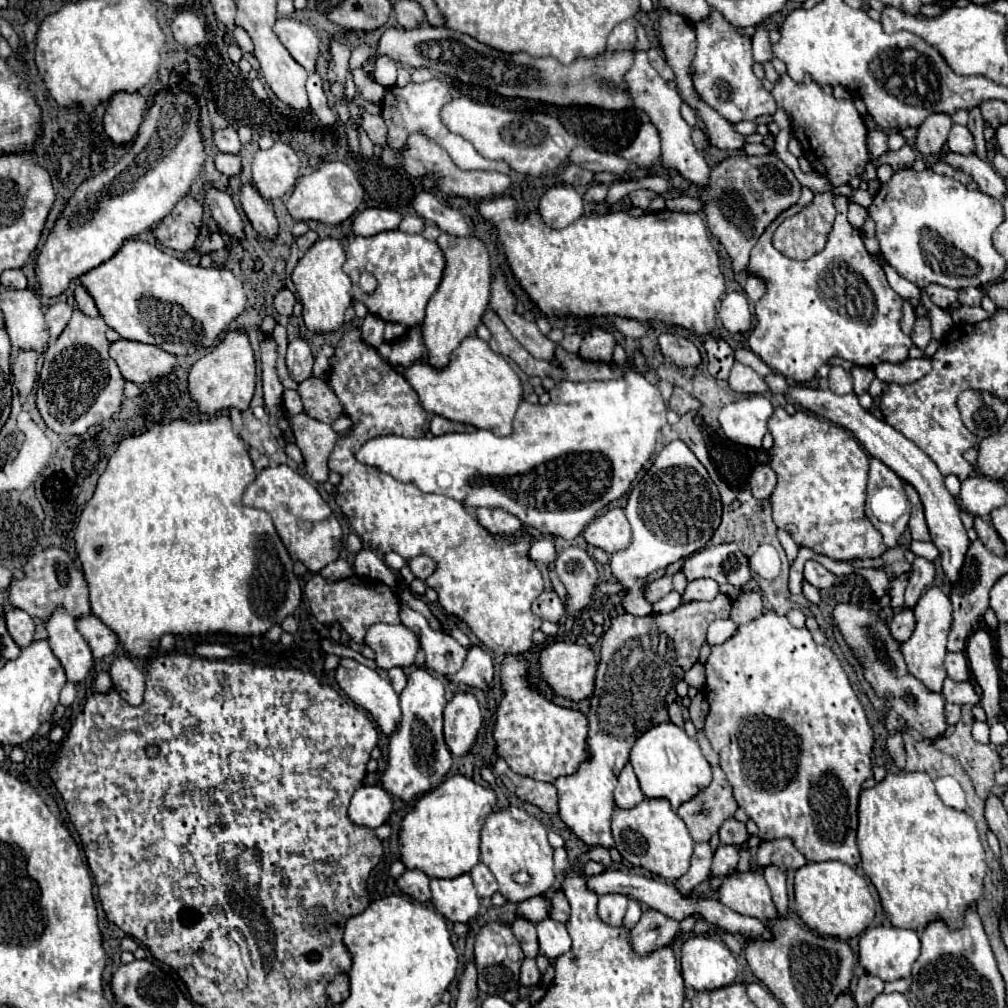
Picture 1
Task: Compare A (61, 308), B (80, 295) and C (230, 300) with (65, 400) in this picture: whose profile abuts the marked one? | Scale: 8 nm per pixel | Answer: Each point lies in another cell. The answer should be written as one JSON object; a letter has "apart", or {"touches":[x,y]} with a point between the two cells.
{"A":{"touches":[64,327]},"B":{"touches":[85,314]},"C":{"touches":[104,321]}}

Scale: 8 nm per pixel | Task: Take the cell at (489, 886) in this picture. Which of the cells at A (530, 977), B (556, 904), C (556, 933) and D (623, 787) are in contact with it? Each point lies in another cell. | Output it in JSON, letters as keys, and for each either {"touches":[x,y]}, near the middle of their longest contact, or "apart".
{"A":"apart","B":"apart","C":"apart","D":"apart"}

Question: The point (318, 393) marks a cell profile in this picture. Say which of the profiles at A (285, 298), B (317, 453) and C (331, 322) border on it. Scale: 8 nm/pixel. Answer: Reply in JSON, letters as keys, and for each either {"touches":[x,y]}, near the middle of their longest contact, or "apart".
{"A":"apart","B":{"touches":[315,418]},"C":"apart"}

